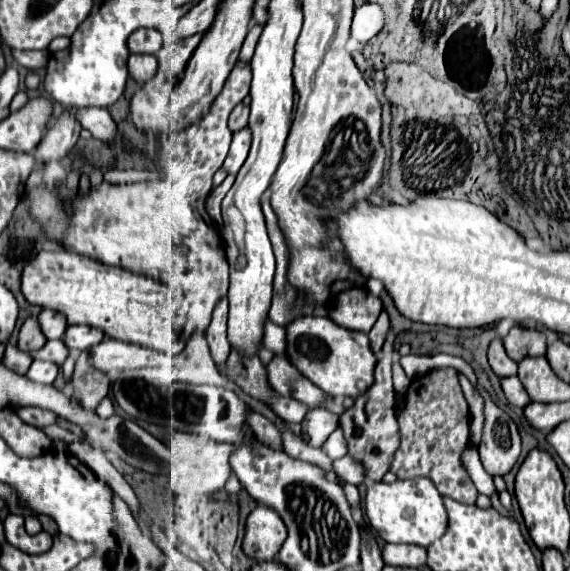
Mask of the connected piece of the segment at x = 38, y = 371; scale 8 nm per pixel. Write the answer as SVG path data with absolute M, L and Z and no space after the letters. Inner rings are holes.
M33 360L31 368L27 372L27 378L33 382L39 382L39 384L53 384L53 380L57 378L57 372L59 372L57 364L45 362L45 360Z

